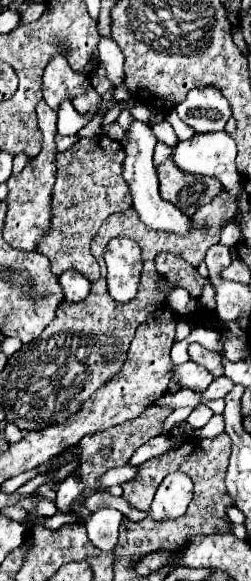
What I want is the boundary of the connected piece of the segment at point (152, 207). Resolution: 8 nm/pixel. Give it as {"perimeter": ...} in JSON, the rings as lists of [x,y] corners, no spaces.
{"perimeter":[[[132,120],[128,130],[126,130],[126,138],[128,142],[124,144],[124,152],[126,152],[126,158],[124,158],[124,170],[122,170],[122,176],[126,180],[126,184],[130,186],[130,194],[132,194],[132,206],[134,210],[140,214],[140,220],[154,228],[154,230],[166,230],[166,232],[174,232],[174,234],[186,234],[190,230],[190,218],[184,216],[174,204],[162,200],[160,192],[158,192],[158,176],[156,176],[156,166],[154,166],[154,160],[152,160],[152,154],[154,154],[154,146],[156,146],[156,136],[152,132],[152,128],[144,122],[138,122],[138,120]]]}

